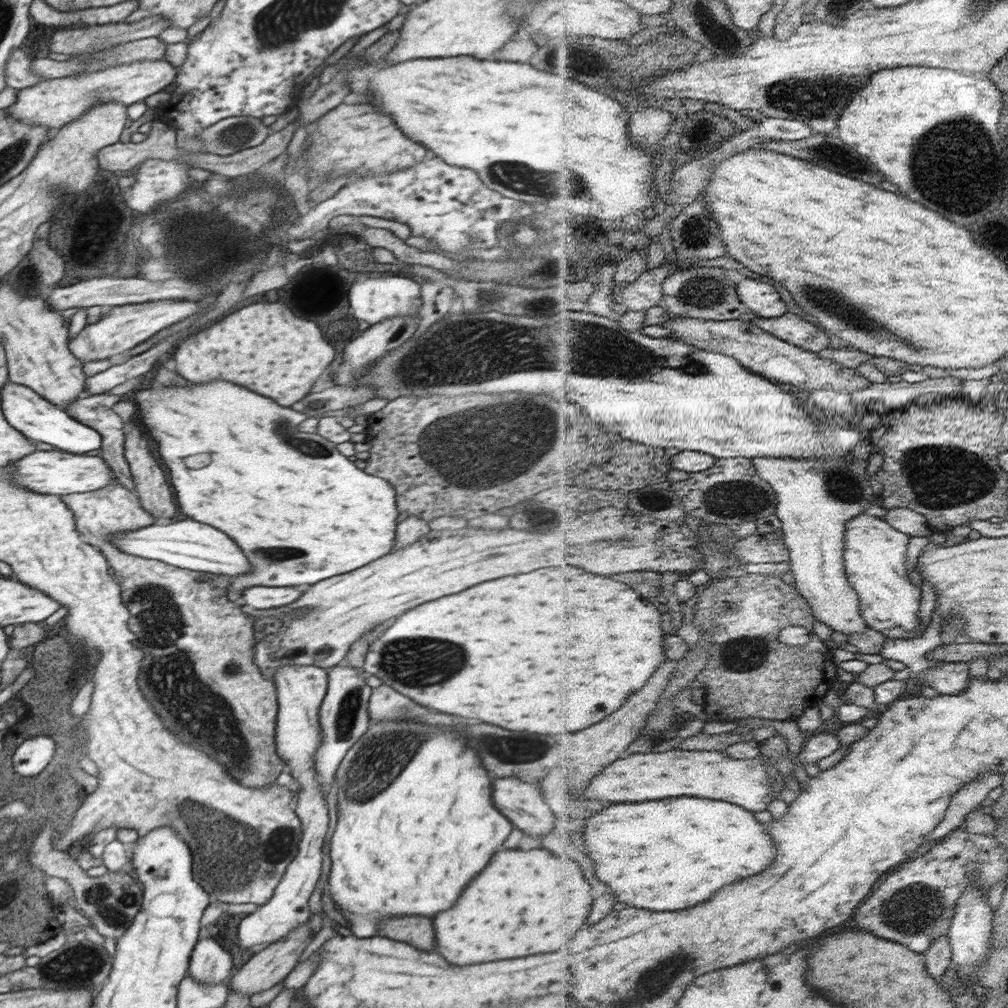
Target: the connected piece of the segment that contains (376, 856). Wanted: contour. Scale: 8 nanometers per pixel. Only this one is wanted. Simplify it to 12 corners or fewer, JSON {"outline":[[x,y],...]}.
{"outline":[[371,720],[337,768],[354,936],[436,916],[506,842],[454,732]]}

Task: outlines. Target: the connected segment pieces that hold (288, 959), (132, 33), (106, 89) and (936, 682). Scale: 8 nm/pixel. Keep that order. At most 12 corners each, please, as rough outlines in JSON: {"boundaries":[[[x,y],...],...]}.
{"boundaries":[[[309,922],[253,955],[226,982],[252,996],[283,981],[314,939]],[[149,16],[66,28],[48,38],[51,52],[88,48],[159,36],[172,26]],[[163,57],[44,79],[7,114],[56,130],[175,82]],[[971,663],[921,672],[942,695],[961,695],[972,683]]]}

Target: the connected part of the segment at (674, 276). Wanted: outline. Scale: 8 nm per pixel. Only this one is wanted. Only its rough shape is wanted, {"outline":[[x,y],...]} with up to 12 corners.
{"outline":[[726,268],[670,275],[659,304],[674,320],[738,320]]}

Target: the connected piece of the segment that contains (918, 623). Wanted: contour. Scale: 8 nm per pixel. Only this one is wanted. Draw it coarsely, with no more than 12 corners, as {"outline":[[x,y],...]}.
{"outline":[[884,517],[849,522],[846,572],[868,625],[926,631],[912,540]]}

